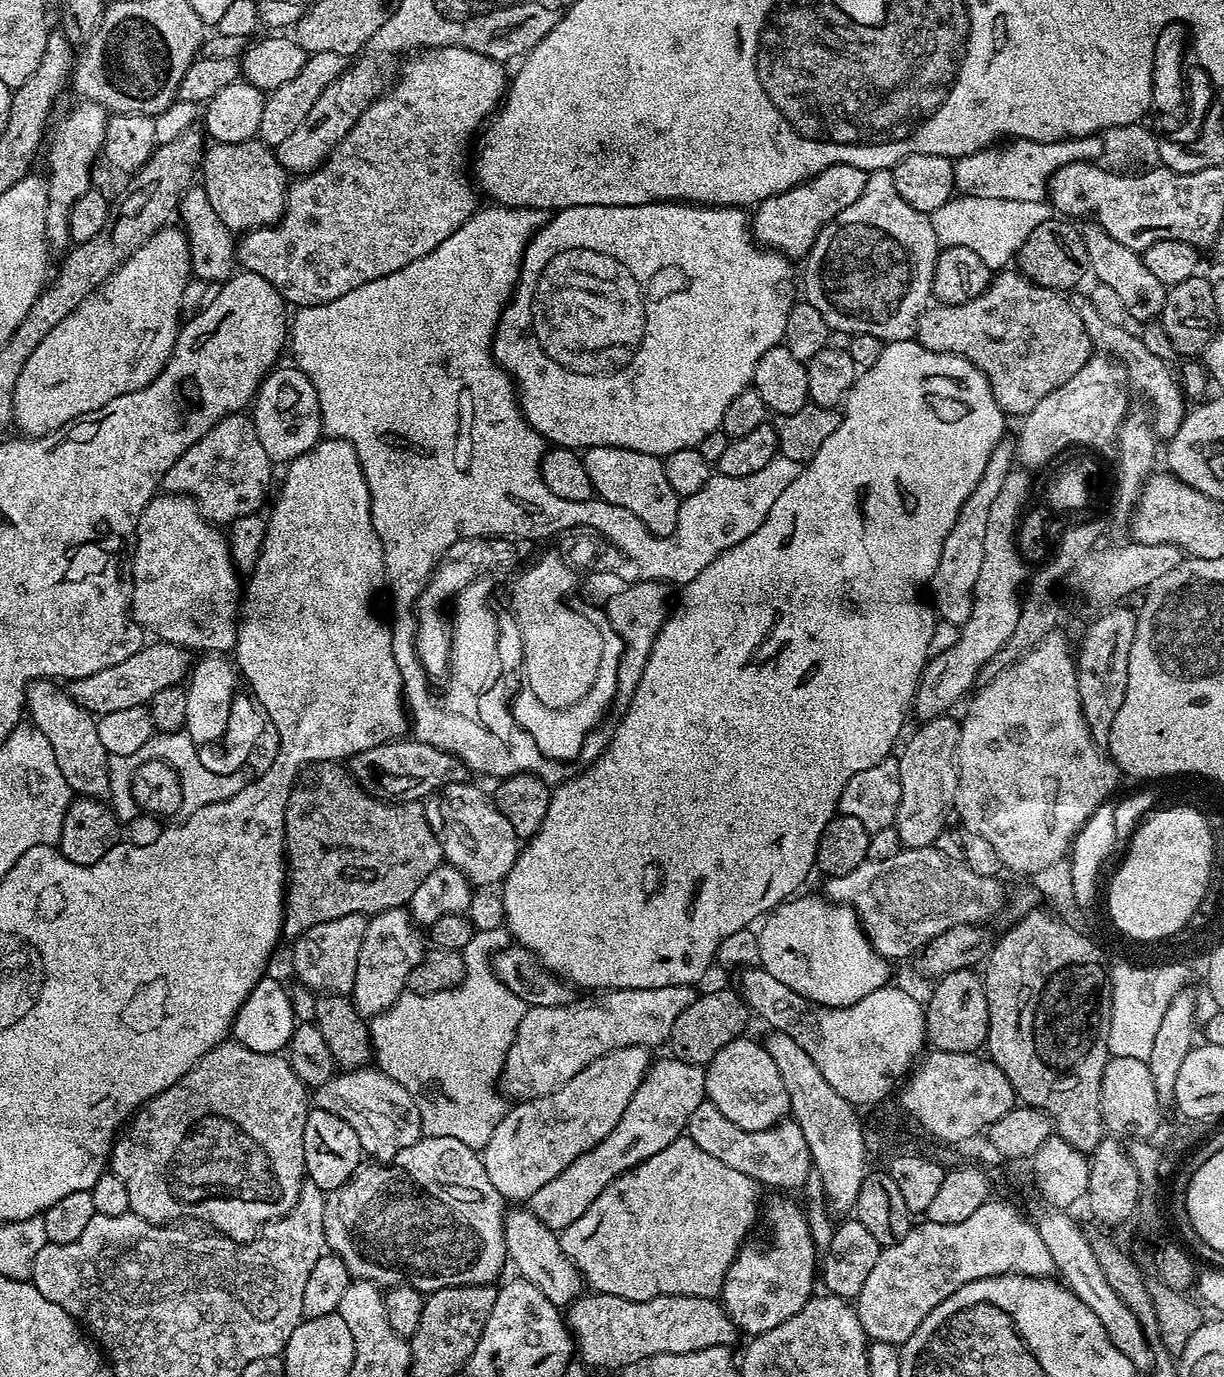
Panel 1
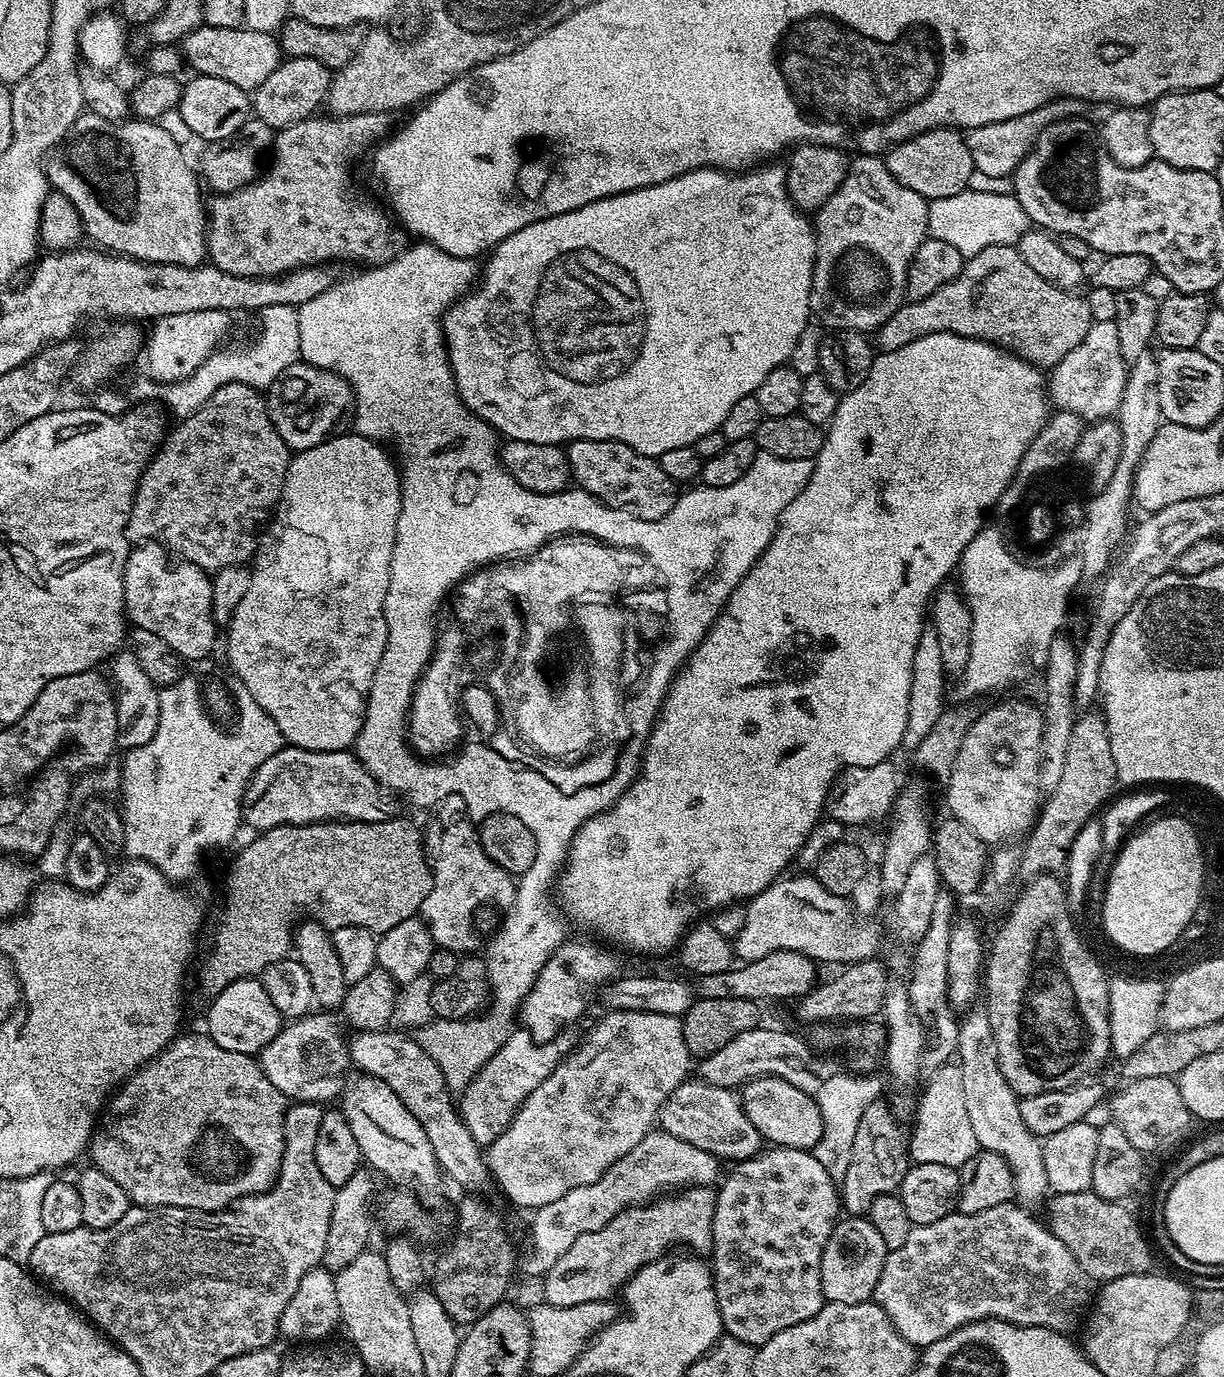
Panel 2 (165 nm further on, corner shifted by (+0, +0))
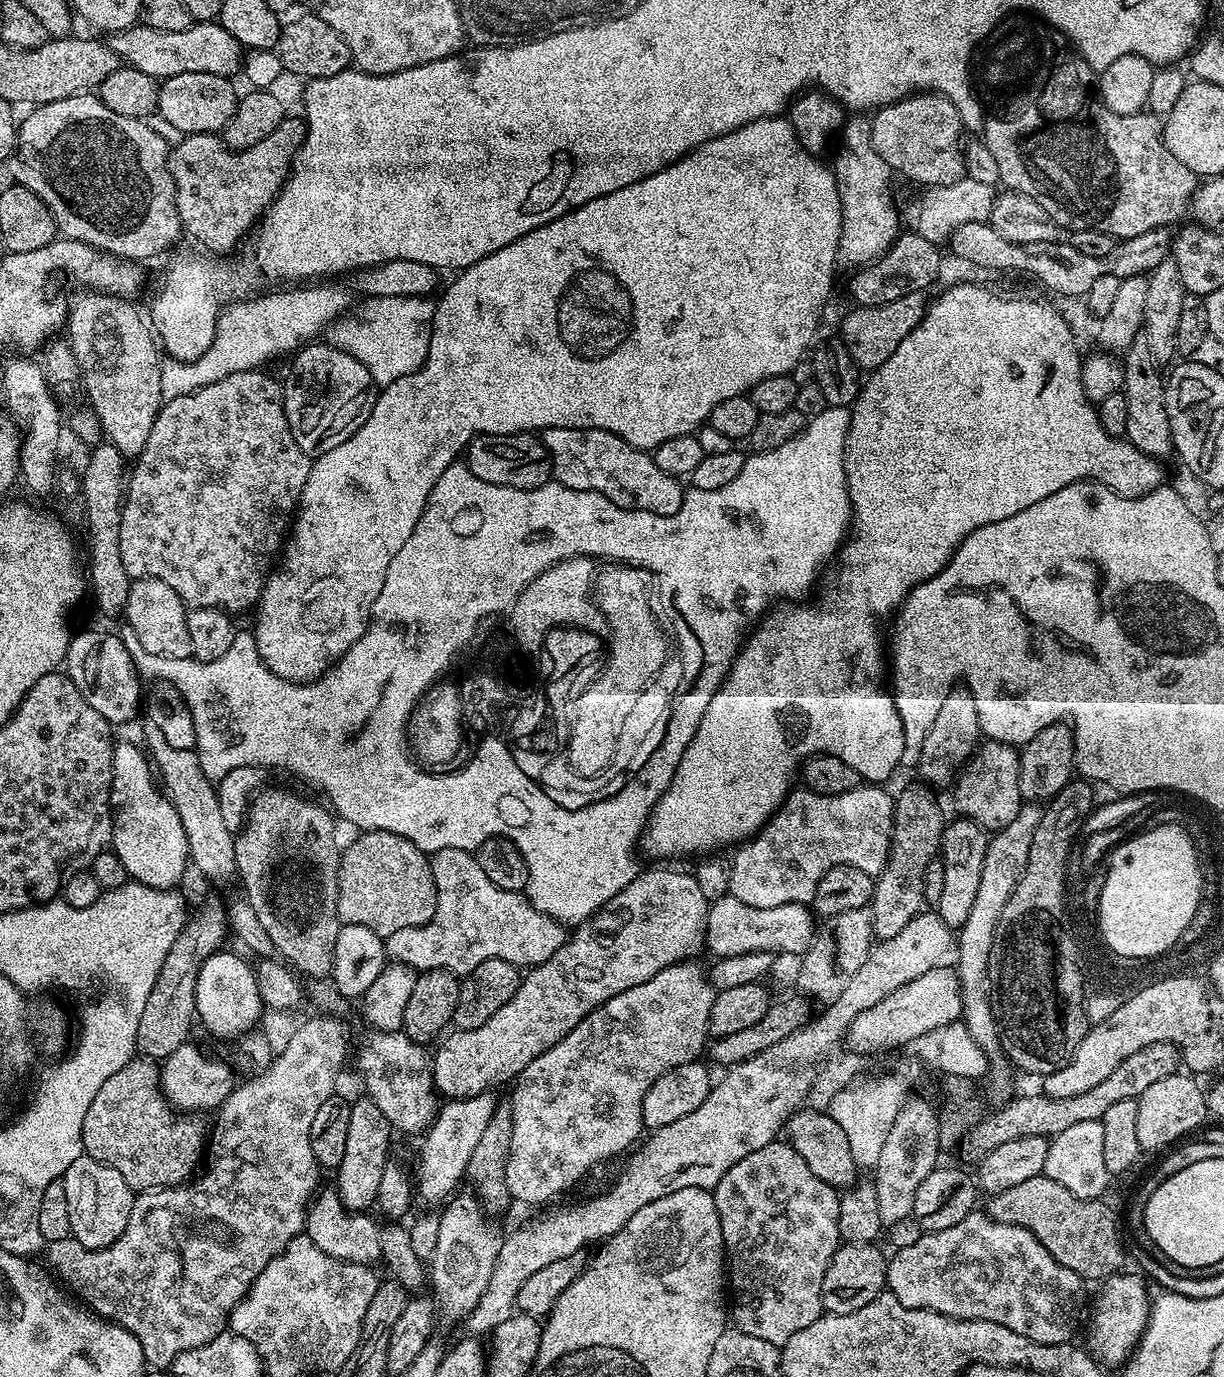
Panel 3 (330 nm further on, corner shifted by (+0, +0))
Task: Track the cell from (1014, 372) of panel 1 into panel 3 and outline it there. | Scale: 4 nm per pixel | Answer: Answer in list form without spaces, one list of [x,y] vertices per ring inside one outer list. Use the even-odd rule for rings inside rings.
[[[911,292],[902,298],[894,298],[894,302],[886,302],[882,306],[870,306],[862,308],[853,307],[853,312],[848,312],[844,316],[844,321],[840,324],[838,339],[846,346],[850,358],[854,358],[856,367],[861,370],[871,370],[882,366],[894,350],[898,350],[898,342],[922,322],[926,311],[926,298],[924,292]]]

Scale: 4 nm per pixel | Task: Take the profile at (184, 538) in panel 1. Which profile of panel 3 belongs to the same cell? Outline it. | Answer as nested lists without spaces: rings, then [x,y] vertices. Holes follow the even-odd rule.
[[[146,578],[145,580],[132,580],[128,585],[128,597],[124,607],[123,619],[128,619],[132,632],[136,635],[139,647],[150,654],[169,656],[170,658],[189,658],[192,655],[190,650],[190,630],[186,628],[186,618],[189,609],[184,600],[178,598],[166,582],[158,578]]]

